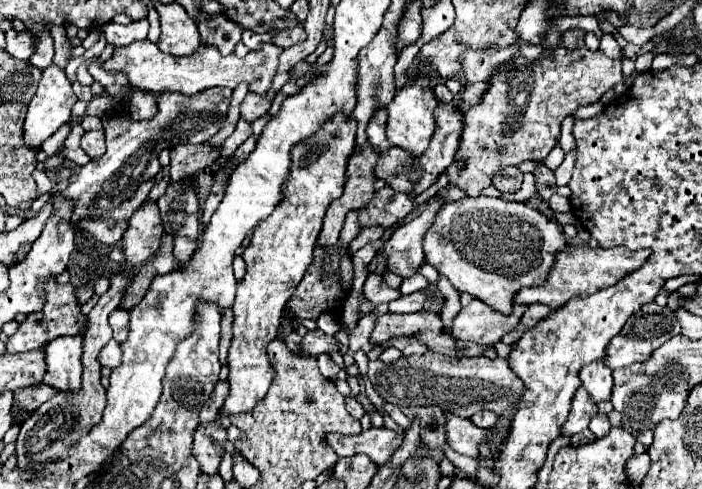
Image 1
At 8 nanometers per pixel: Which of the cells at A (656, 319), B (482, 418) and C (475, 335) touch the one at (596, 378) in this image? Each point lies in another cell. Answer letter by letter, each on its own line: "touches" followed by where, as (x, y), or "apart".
A: touches (607, 364)
B: apart
C: apart

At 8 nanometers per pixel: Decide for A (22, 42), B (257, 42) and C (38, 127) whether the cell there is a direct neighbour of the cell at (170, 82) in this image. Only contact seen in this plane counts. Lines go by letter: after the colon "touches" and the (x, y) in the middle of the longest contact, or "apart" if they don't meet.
A: apart
B: touches (262, 47)
C: apart

